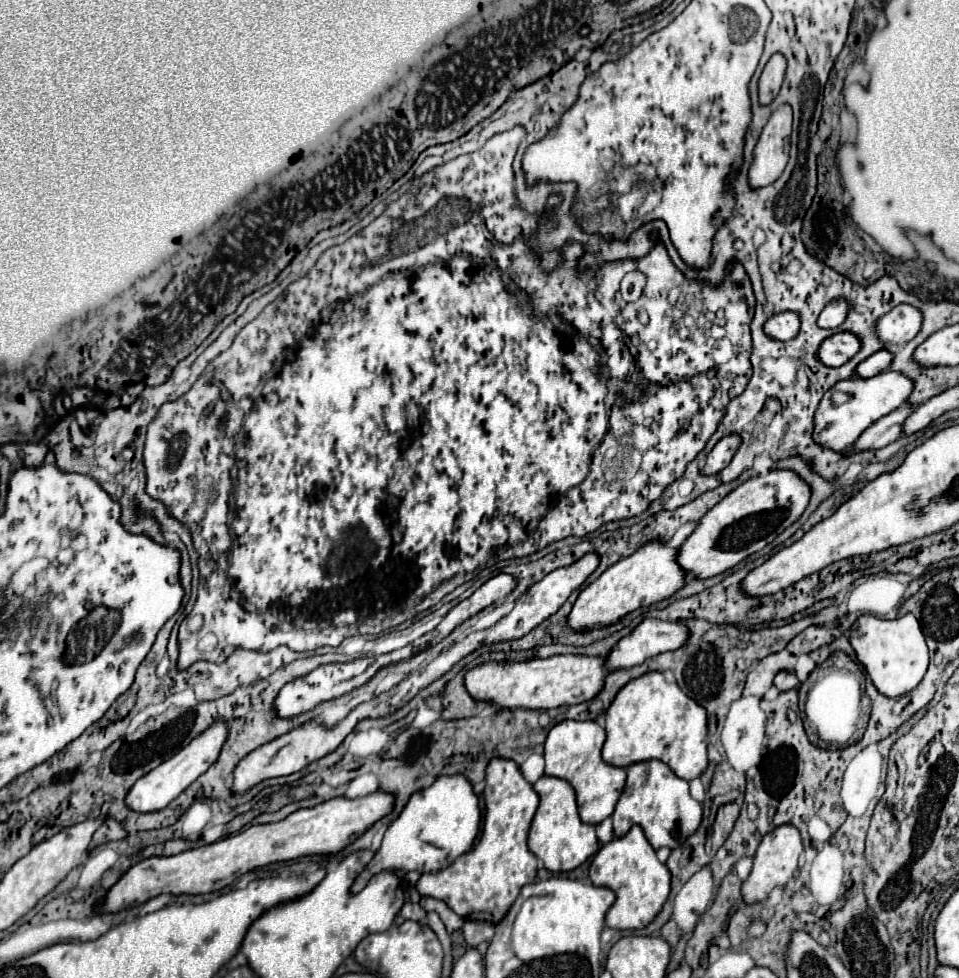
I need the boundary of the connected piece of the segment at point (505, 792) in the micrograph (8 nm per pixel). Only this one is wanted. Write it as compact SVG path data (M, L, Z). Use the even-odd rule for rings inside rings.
M493 758L487 764L485 824L475 848L459 856L451 866L435 874L423 874L415 888L421 896L431 896L449 904L463 920L485 920L497 924L515 902L525 884L537 878L537 858L527 848L527 832L539 804L533 786L523 778L517 762Z

